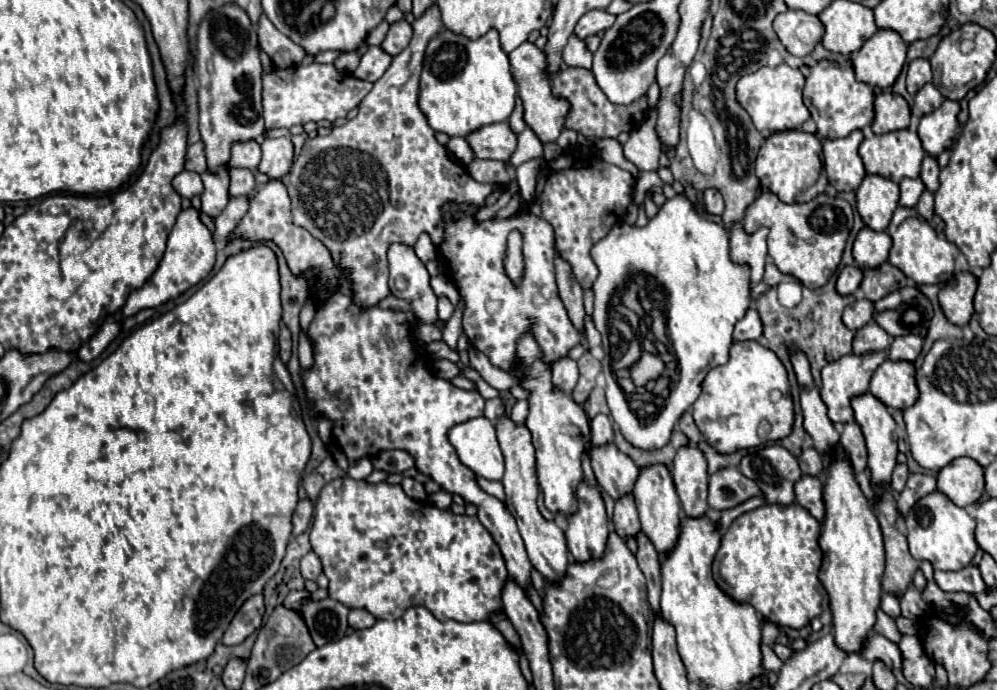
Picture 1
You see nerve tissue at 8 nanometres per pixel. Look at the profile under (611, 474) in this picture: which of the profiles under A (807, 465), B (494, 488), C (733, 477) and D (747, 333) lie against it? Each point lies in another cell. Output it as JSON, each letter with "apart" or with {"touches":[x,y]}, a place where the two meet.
{"A":"apart","B":"apart","C":"apart","D":"apart"}

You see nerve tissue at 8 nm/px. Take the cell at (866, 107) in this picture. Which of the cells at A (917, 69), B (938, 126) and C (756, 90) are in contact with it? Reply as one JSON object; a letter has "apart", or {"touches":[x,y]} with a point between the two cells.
{"A":"apart","B":"apart","C":{"touches":[803,98]}}

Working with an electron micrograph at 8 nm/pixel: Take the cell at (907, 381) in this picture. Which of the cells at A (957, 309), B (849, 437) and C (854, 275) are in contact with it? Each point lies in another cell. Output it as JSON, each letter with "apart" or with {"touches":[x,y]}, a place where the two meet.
{"A":"apart","B":"apart","C":"apart"}

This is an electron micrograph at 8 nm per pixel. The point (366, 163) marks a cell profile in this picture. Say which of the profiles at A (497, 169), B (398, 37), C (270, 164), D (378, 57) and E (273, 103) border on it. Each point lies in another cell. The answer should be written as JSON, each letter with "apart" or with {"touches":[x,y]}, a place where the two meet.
{"A":{"touches":[475,179]},"B":{"touches":[408,42]},"C":{"touches":[292,167]},"D":{"touches":[384,72]},"E":{"touches":[365,95]}}

